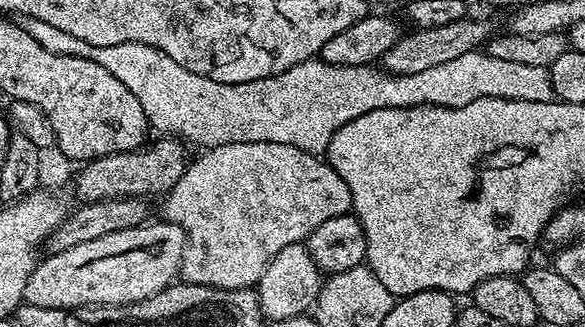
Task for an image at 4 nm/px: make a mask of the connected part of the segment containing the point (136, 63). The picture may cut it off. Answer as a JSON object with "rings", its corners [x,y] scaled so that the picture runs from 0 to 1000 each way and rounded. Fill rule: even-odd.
{"rings":[[[44,52],[41,83],[80,156],[94,156],[94,168],[128,168],[142,180],[156,180],[169,193],[169,205],[183,205],[231,303],[244,324],[256,385],[270,394],[270,410],[287,413],[321,437],[325,446],[344,443],[350,456],[364,456],[369,443],[388,437],[491,437],[511,450],[526,468],[554,471],[566,425],[579,388],[600,376],[600,364],[614,364],[614,352],[627,352],[627,339],[648,339],[655,327],[709,327],[711,321],[756,321],[757,327],[791,327],[798,315],[812,315],[812,303],[827,297],[858,297],[860,303],[894,303],[908,315],[928,315],[947,306],[945,257],[937,211],[906,205],[894,193],[874,193],[868,180],[850,180],[832,156],[810,156],[798,168],[783,168],[750,205],[737,205],[732,217],[715,217],[709,229],[675,229],[662,223],[650,205],[615,199],[614,205],[586,205],[568,199],[547,180],[520,187],[468,235],[443,242],[429,254],[374,254],[368,242],[354,242],[347,229],[333,229],[333,217],[320,217],[320,205],[306,205],[292,168],[272,156],[265,144],[251,144],[244,131],[197,131],[193,144],[169,144],[132,119],[115,95],[77,70],[74,58]]]}

